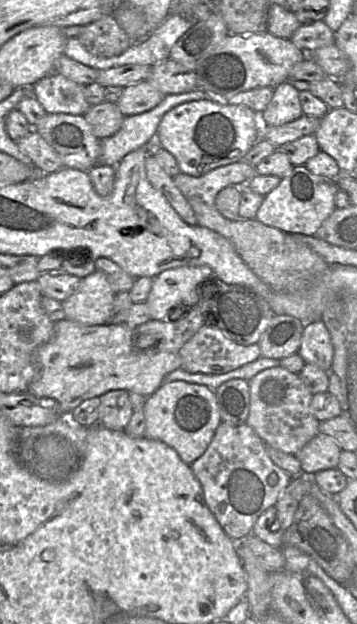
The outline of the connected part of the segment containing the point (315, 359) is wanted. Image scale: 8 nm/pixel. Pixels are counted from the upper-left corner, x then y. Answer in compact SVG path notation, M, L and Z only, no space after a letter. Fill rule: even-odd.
M322 320L305 322L298 354L305 363L330 371L333 345L329 331Z

